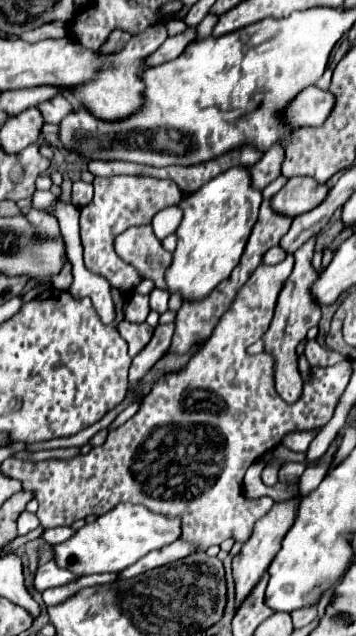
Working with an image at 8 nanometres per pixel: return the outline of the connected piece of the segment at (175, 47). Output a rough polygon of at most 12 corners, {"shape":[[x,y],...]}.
{"shape":[[196,29],[168,37],[148,59],[148,67],[176,59],[196,41]]}

